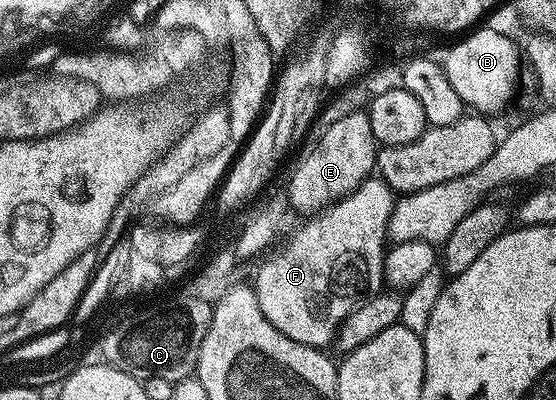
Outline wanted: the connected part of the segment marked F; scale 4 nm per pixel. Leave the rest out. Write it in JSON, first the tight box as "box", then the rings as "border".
{"box":[251,178,395,349],"border":[[[370,178],[364,180],[351,195],[345,196],[344,199],[338,200],[332,207],[325,208],[321,213],[314,215],[312,219],[310,219],[313,221],[311,221],[310,224],[303,225],[302,228],[286,242],[285,249],[271,257],[270,260],[258,270],[257,277],[251,281],[251,287],[254,295],[257,296],[259,310],[263,312],[263,318],[267,318],[267,322],[271,322],[271,326],[275,326],[275,330],[287,334],[287,338],[291,338],[295,342],[303,342],[312,348],[324,349],[326,347],[325,343],[327,343],[328,340],[330,343],[330,341],[334,339],[341,323],[344,322],[360,304],[364,304],[370,296],[374,295],[374,293],[380,289],[377,287],[382,287],[383,273],[385,271],[385,253],[387,251],[387,233],[385,226],[389,220],[389,214],[393,209],[394,199],[395,193],[392,188],[388,188],[379,178]]]}

